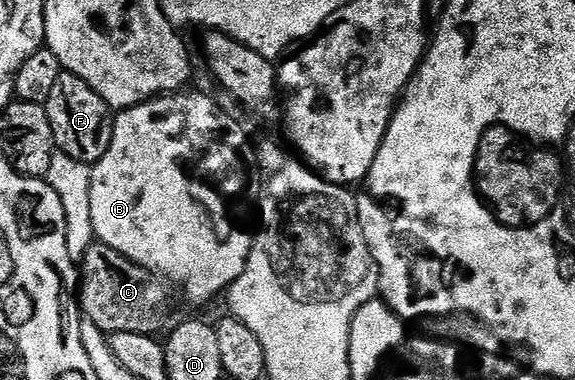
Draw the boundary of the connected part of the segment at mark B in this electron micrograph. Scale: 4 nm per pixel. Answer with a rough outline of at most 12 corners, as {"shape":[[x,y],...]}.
{"shape":[[203,92],[122,109],[98,243],[191,304],[247,265],[256,145]]}

